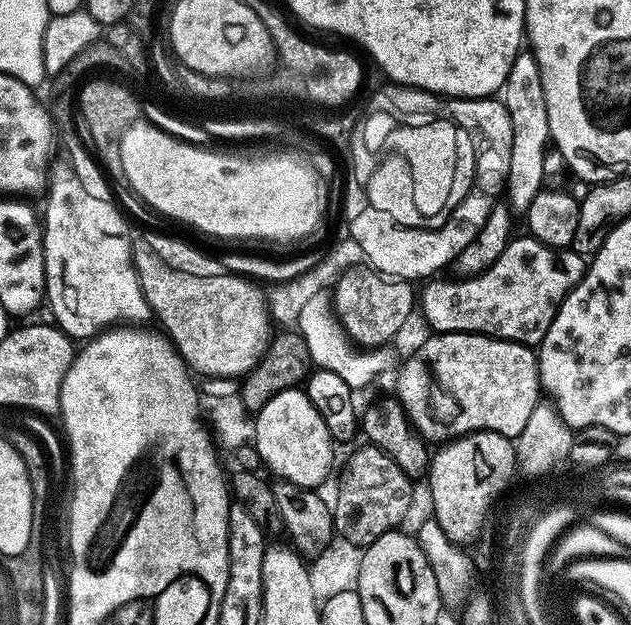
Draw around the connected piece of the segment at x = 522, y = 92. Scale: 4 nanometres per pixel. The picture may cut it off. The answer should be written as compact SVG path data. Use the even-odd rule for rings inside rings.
M518 52L499 93L501 104L511 118L511 166L507 181L507 203L510 213L524 214L543 191L545 180L545 147L550 147L547 122L547 98L543 98L543 78L539 78L539 66L533 53Z

